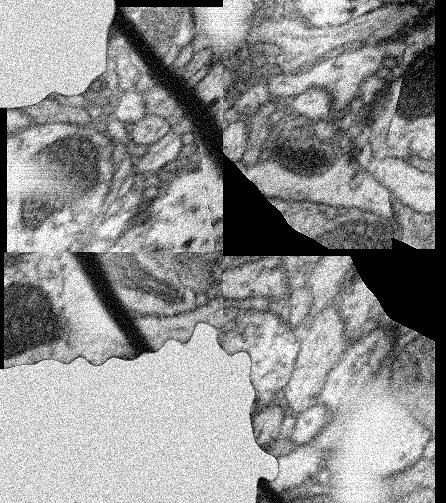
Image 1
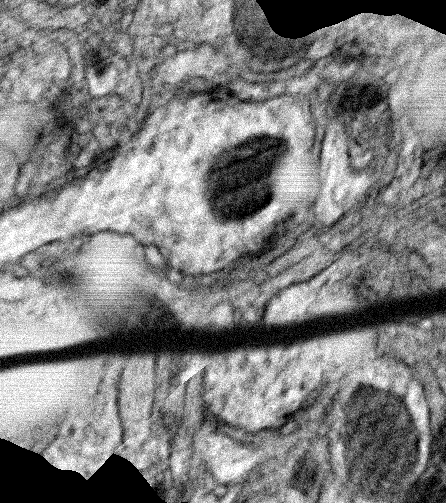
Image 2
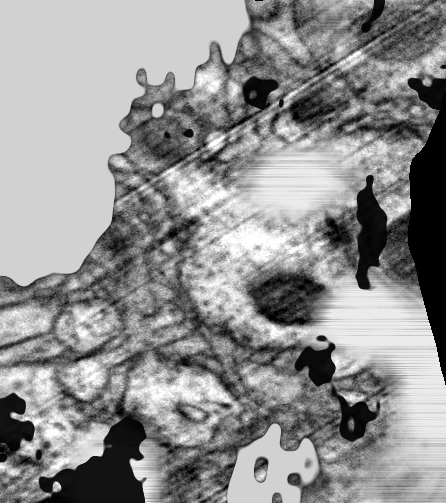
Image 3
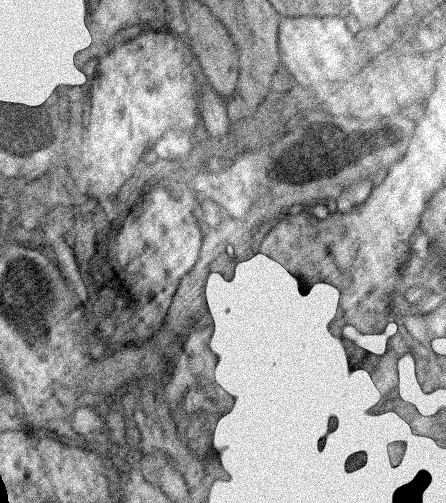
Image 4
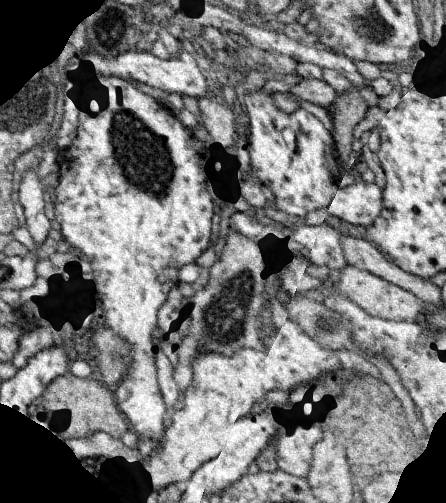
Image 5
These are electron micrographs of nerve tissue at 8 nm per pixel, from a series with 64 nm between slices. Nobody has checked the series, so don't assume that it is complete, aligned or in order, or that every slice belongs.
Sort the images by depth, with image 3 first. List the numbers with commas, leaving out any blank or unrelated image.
3, 5, 2, 4, 1

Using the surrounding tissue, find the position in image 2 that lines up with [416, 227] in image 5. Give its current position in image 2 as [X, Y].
[249, 369]

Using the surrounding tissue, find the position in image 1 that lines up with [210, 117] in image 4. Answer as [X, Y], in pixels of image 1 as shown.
[266, 414]

